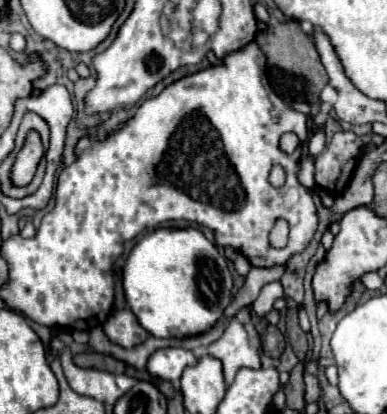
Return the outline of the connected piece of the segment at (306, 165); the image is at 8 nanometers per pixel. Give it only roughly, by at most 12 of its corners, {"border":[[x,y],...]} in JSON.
{"border":[[302,156],[298,180],[302,186],[315,186],[314,158]]}

